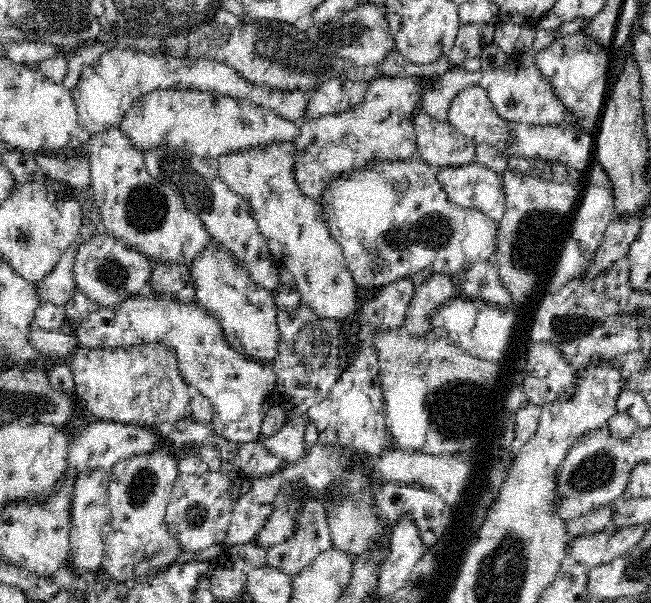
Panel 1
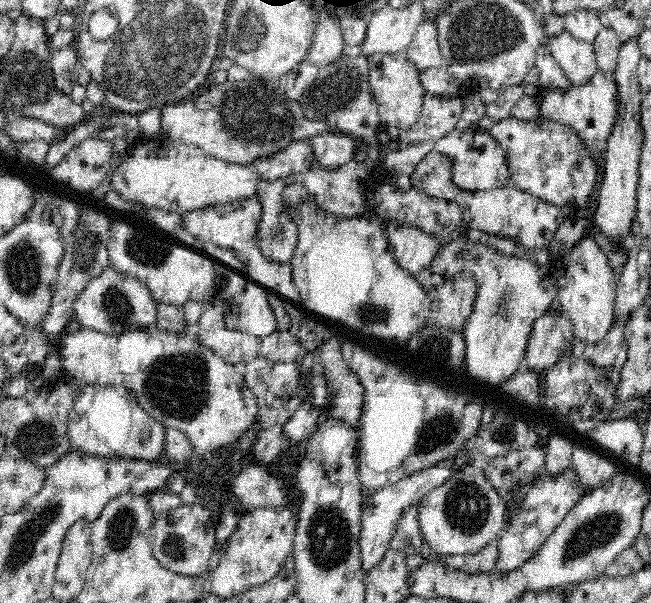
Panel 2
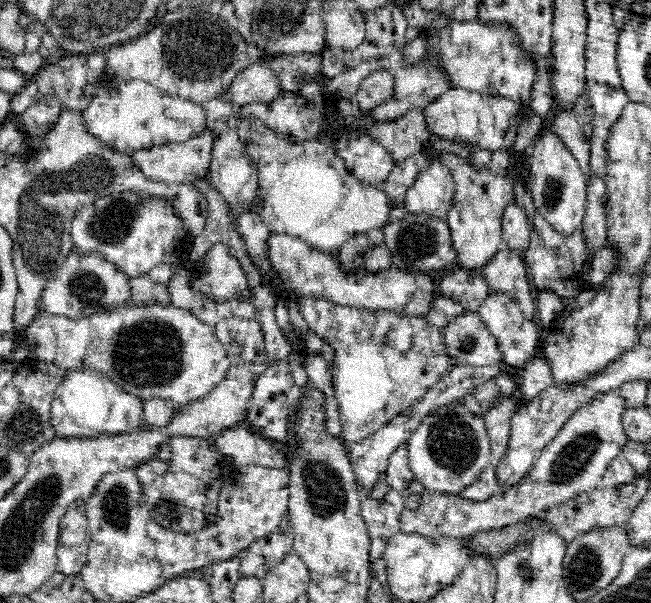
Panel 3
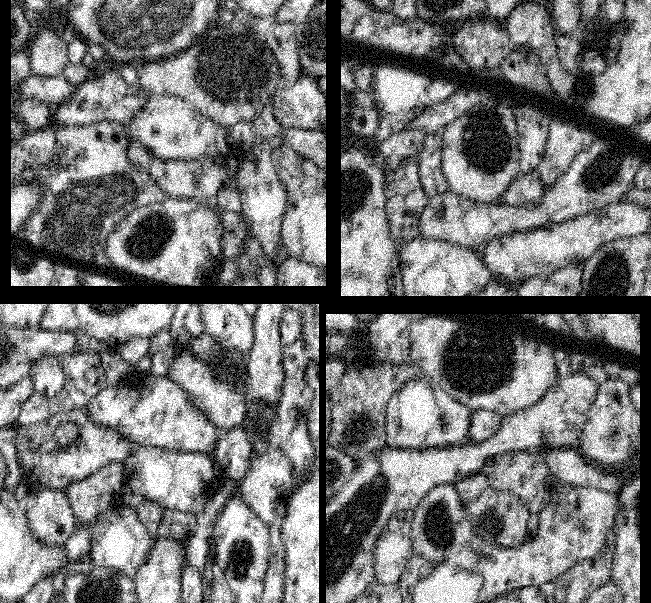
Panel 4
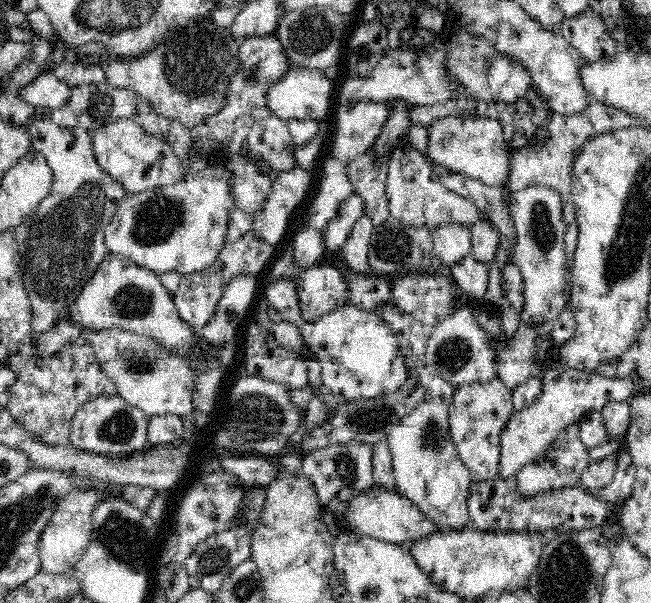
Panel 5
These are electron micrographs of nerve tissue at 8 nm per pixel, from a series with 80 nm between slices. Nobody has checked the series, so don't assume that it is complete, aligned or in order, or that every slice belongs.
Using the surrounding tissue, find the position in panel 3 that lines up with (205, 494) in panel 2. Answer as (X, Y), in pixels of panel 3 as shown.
(196, 457)

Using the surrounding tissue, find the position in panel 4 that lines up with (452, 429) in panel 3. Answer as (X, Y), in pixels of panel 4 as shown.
(487, 132)

